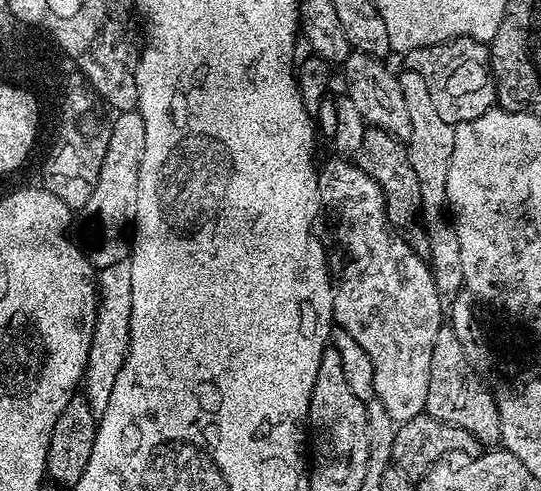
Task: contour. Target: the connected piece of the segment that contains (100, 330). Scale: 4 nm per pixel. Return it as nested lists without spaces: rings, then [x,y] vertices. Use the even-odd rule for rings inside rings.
[[[129,261],[120,264],[108,264],[108,268],[97,271],[98,311],[96,324],[92,328],[92,344],[88,348],[88,364],[84,379],[84,396],[96,416],[108,408],[108,399],[112,396],[112,387],[124,360],[128,356],[130,343],[130,317],[132,316],[132,268]]]

